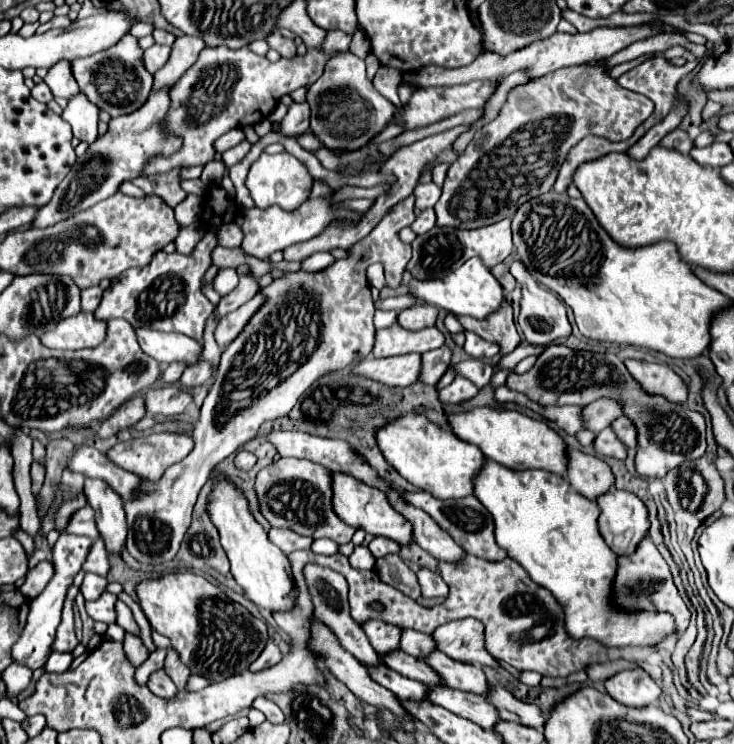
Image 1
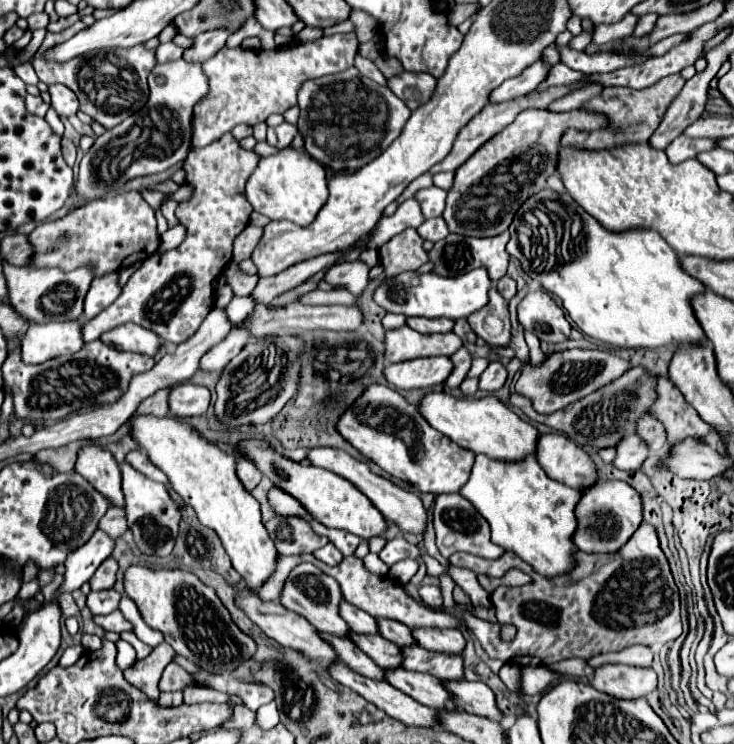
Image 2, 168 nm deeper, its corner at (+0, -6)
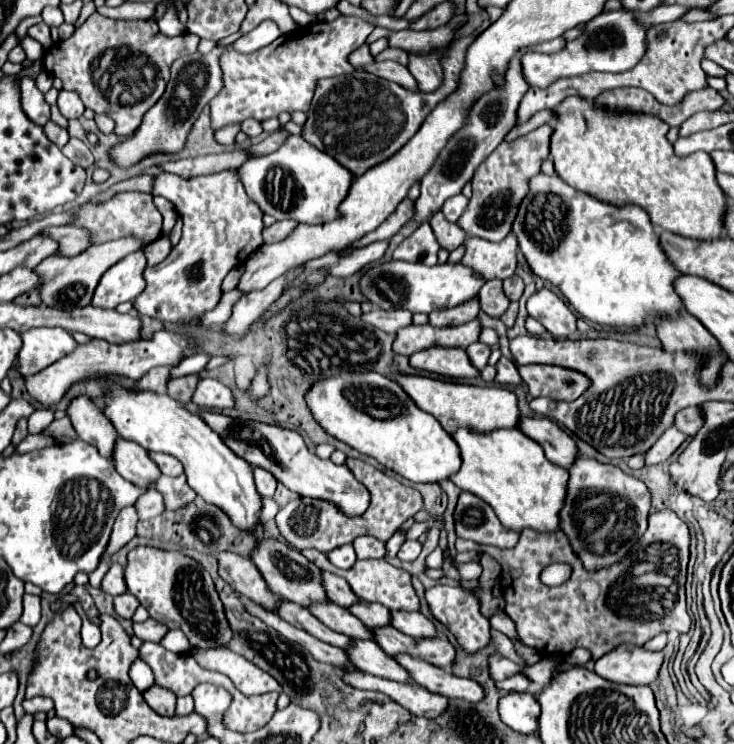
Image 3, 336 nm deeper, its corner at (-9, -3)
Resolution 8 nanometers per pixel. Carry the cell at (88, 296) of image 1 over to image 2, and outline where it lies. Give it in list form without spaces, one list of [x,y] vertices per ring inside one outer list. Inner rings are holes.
[[[119,271],[95,277],[93,283],[91,283],[91,287],[89,287],[89,291],[87,291],[87,297],[85,297],[83,319],[87,319],[87,321],[93,319],[103,309],[107,309],[119,295],[121,295]]]

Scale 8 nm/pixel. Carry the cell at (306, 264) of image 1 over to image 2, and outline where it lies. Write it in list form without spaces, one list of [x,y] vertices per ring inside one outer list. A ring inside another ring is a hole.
[[[353,261],[347,265],[335,265],[335,267],[331,267],[331,273],[327,273],[325,281],[335,285],[335,287],[343,287],[357,297],[367,287],[369,265],[363,261]]]

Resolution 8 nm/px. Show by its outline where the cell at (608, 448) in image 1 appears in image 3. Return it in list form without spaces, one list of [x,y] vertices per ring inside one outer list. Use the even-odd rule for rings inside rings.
[[[668,428],[668,430],[658,438],[658,442],[656,442],[648,452],[644,452],[644,462],[646,462],[646,466],[666,462],[666,460],[674,454],[674,450],[676,450],[684,440],[686,440],[686,436],[684,436],[682,432],[678,432],[676,428]]]

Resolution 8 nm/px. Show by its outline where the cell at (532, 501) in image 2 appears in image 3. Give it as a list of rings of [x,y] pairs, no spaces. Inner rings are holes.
[[[458,430],[452,438],[460,446],[462,466],[450,480],[490,504],[504,528],[518,534],[526,528],[536,532],[560,530],[560,510],[568,492],[568,470],[548,462],[538,442],[526,438],[520,430],[494,430],[492,434]]]

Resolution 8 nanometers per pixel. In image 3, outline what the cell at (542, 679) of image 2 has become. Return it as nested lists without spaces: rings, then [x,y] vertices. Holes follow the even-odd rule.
[[[514,674],[514,676],[510,676],[510,678],[506,678],[504,682],[498,684],[498,688],[504,690],[504,692],[510,692],[510,690],[526,692],[528,686],[530,686],[530,680],[528,680],[524,674]]]

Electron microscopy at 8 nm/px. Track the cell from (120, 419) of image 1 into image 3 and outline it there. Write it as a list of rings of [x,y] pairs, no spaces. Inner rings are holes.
[[[198,374],[172,378],[172,380],[168,382],[168,396],[174,398],[176,402],[180,402],[180,404],[188,404],[188,386],[190,386],[190,398],[192,398],[192,392],[194,392],[198,380],[200,380]]]

